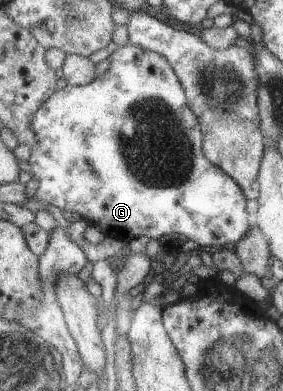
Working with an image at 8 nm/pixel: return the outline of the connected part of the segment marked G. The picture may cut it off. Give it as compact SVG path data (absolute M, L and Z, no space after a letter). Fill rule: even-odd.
M126 45L118 47L110 55L111 64L105 73L99 74L98 78L87 85L68 85L59 89L58 92L38 112L32 120L32 128L36 130L38 144L30 148L31 175L38 180L36 199L50 210L68 210L78 212L88 224L97 227L104 235L132 240L138 236L147 236L149 239L158 239L166 234L182 234L186 238L196 242L202 247L222 248L228 244L236 245L244 236L252 230L255 224L254 216L246 210L247 196L243 188L230 176L224 172L223 168L212 164L212 161L204 152L204 133L202 124L194 115L191 108L191 101L188 100L187 92L183 81L172 63L162 54L142 48L142 46Z

